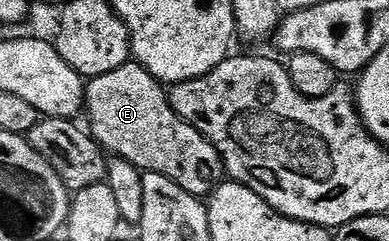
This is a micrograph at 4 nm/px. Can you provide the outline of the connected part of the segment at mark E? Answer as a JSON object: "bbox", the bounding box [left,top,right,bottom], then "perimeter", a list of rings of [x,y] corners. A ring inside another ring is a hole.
{"bbox":[86,64,225,200],"perimeter":[[[129,64],[91,79],[86,87],[86,126],[101,150],[129,161],[141,172],[166,176],[201,200],[225,181],[224,162],[214,144],[176,115],[169,91],[150,72]]]}

